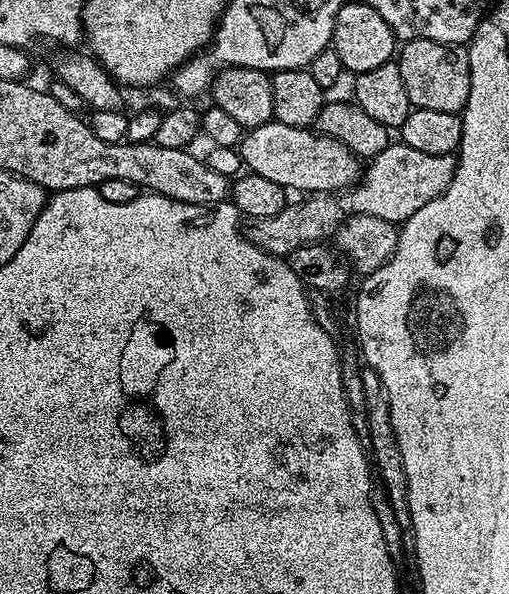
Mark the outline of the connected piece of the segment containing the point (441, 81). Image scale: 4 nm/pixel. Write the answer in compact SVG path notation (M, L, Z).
M411 39L401 44L396 62L411 108L458 113L466 106L470 92L470 53L465 46L431 39Z

